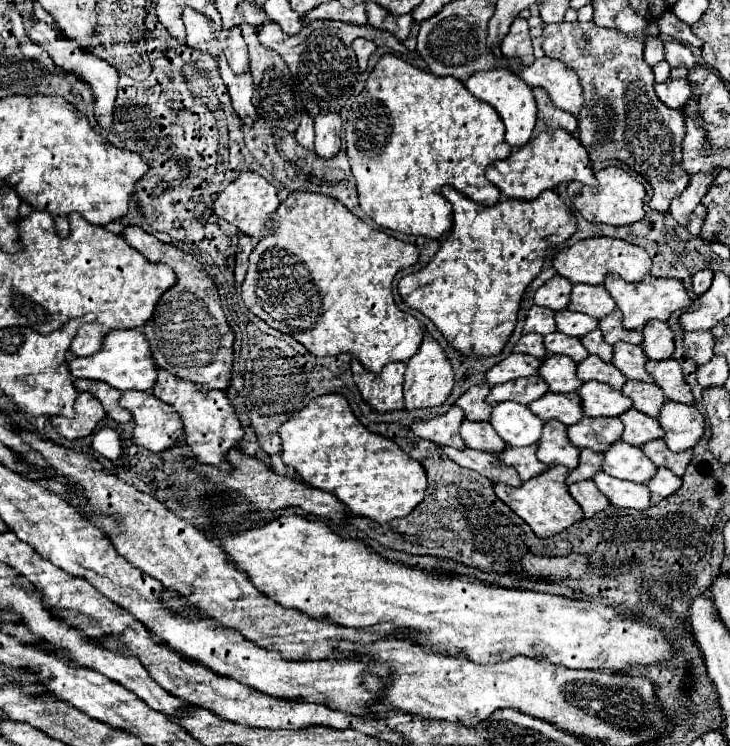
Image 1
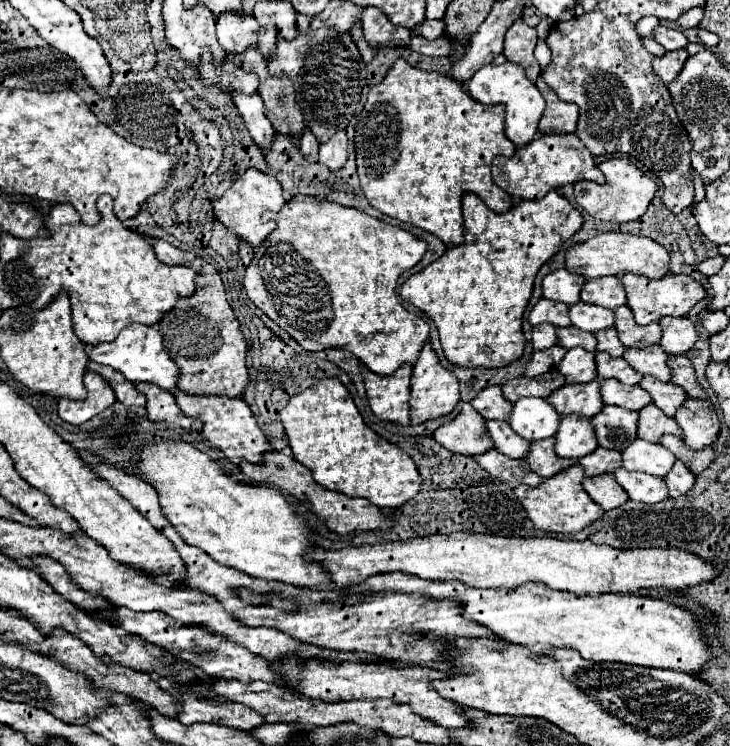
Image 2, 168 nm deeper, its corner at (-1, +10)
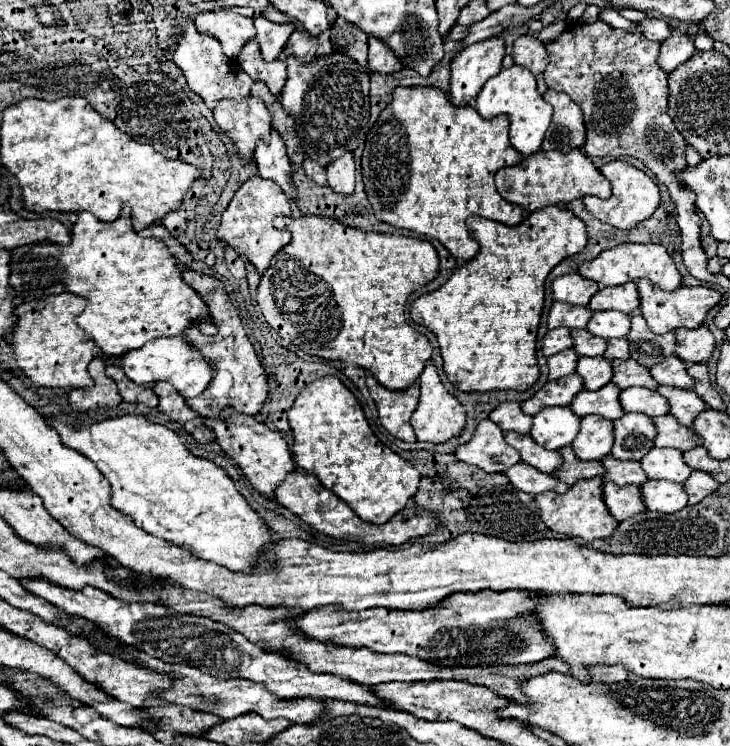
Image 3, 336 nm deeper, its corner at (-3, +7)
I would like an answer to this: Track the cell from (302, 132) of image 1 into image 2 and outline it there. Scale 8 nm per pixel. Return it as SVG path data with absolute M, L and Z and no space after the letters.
M305 129L303 135L301 135L301 153L303 153L303 157L305 157L309 163L315 163L315 161L319 159L317 151L319 151L317 139L313 137L313 133L309 133L309 129Z

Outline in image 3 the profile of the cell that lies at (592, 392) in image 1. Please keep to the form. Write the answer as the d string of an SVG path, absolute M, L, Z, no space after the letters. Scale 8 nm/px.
M649 388L621 390L619 402L625 412L643 412L647 416L661 416L669 412L667 400Z

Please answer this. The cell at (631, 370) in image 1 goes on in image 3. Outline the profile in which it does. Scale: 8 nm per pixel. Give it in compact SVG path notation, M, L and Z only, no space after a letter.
M669 356L667 360L659 362L659 364L653 364L649 368L651 376L659 382L659 384L665 384L665 386L675 386L675 388L693 388L693 382L691 376L687 374L687 368L685 368L685 362L681 362L677 356Z

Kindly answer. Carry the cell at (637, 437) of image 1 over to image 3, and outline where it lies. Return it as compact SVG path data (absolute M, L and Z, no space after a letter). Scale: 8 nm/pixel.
M671 414L653 418L653 424L657 428L655 446L665 448L677 448L677 450L689 450L701 444L701 438L687 426L681 426Z

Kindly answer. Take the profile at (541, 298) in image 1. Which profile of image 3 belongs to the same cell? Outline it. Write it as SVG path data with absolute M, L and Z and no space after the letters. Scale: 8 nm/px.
M565 274L553 280L551 290L553 298L557 302L567 302L573 306L587 306L591 296L599 290L601 286L597 282L591 282L583 278L581 274Z

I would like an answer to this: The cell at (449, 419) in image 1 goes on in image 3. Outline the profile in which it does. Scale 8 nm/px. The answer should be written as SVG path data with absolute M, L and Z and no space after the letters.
M481 420L467 444L459 444L455 448L455 458L473 464L485 472L503 472L515 462L519 462L519 454L503 440L501 428L491 420Z

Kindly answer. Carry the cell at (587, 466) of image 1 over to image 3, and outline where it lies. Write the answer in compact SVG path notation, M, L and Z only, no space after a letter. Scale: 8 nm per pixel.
M605 456L601 460L605 474L603 480L607 482L615 482L617 486L625 486L625 484L643 484L647 480L647 476L643 474L639 462L623 462L623 460L615 460L613 456Z

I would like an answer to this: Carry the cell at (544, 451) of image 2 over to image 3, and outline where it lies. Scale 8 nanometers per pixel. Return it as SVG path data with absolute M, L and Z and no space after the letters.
M571 446L567 448L559 448L559 454L563 456L563 464L553 472L561 482L565 484L575 484L581 478L591 478L591 476L601 476L605 470L601 466L601 462L583 462L577 460Z

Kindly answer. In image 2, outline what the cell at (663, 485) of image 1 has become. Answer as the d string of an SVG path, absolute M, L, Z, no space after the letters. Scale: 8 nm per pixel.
M675 461L673 469L665 475L665 483L667 483L667 489L669 489L669 497L681 497L685 495L693 485L695 485L695 475L681 463L681 461Z

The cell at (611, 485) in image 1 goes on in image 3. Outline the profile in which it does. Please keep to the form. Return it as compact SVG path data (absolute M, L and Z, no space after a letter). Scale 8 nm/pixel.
M647 480L639 486L643 504L647 510L657 510L665 514L673 514L687 504L687 494L681 484L667 480Z

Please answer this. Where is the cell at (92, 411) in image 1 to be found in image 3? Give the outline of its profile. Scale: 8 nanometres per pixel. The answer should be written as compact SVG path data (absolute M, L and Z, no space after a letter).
M95 358L89 364L89 374L95 382L93 388L87 390L71 390L69 392L69 404L73 410L81 410L81 412L91 412L95 408L105 408L105 406L117 406L121 402L121 396L117 392L117 386L111 378L105 376L105 364Z

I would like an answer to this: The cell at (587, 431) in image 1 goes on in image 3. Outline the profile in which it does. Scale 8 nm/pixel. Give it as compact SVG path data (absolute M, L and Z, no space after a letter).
M623 414L619 420L613 420L613 450L611 456L619 458L619 460L641 460L651 448L653 448L653 438L655 438L657 430L651 422L651 418L647 414Z

